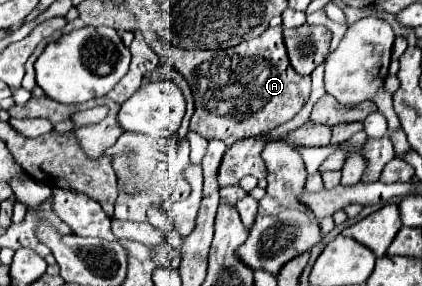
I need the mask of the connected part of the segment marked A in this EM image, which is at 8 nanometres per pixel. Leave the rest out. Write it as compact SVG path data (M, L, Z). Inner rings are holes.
M269 27L259 37L231 49L187 51L163 41L149 41L163 63L173 65L191 85L195 113L191 129L205 139L217 137L227 147L243 137L255 137L293 119L311 91L311 77L295 73L283 45L283 29Z

